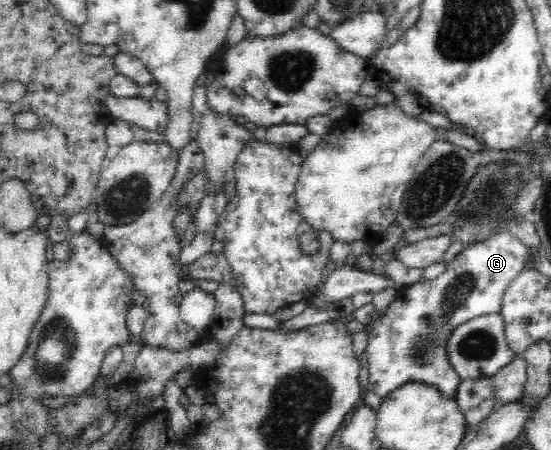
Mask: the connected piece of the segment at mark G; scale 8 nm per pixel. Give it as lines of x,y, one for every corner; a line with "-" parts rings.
502,229
484,241
463,246
459,254
444,264
443,274
439,274
435,280
420,279
405,288
397,289
396,299
389,305
383,317
373,322
373,327
368,332
366,349
369,384
366,391
373,391
381,398
386,398
403,384
413,380
437,386
443,395
454,398
460,379
447,359
445,344
459,324
477,316
499,313
506,288
511,284
511,280
523,272
525,260
528,258
527,250
513,231

